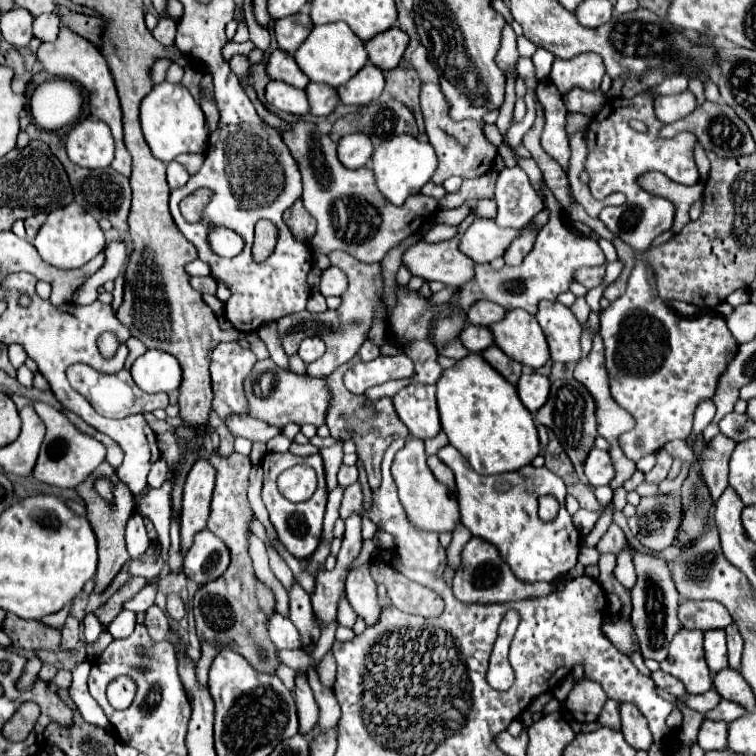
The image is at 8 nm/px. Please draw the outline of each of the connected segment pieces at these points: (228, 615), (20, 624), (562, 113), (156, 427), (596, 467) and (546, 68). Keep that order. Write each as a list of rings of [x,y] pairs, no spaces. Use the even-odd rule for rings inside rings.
[[[211,453],[207,459],[217,471],[207,529],[229,547],[231,563],[229,569],[217,581],[199,587],[195,593],[193,615],[197,625],[197,637],[201,641],[197,679],[201,681],[201,685],[207,685],[209,665],[215,659],[215,655],[223,649],[233,649],[239,655],[243,655],[255,671],[275,675],[275,669],[281,665],[281,659],[277,657],[277,649],[267,633],[267,621],[275,613],[275,593],[261,579],[257,579],[253,569],[253,559],[249,555],[249,535],[251,535],[249,521],[253,517],[253,509],[247,499],[247,485],[249,485],[251,459],[239,453],[231,453],[231,455]],[[257,645],[267,651],[267,659],[259,657]]]
[[[7,613],[3,631],[13,639],[15,647],[23,647],[31,651],[41,651],[41,649],[55,651],[59,649],[59,643],[61,643],[59,629],[51,629],[39,621],[21,619],[11,613]]]
[[[551,81],[539,83],[535,89],[537,99],[541,103],[545,113],[545,129],[541,135],[541,145],[549,155],[553,157],[561,169],[569,171],[569,143],[567,143],[567,109],[563,105],[561,93]]]
[[[145,415],[145,419],[147,419],[147,423],[149,423],[149,427],[155,431],[155,433],[165,433],[165,431],[175,431],[167,421],[159,421],[155,415]]]
[[[593,447],[589,451],[583,469],[585,469],[585,475],[587,475],[587,479],[589,479],[589,483],[593,487],[597,487],[597,485],[609,485],[609,481],[615,475],[609,453],[607,451],[601,451],[597,447]]]
[[[539,51],[533,55],[533,63],[535,63],[535,69],[537,69],[537,79],[543,81],[543,79],[549,79],[549,71],[551,71],[551,65],[553,65],[553,59],[555,55],[551,51]]]

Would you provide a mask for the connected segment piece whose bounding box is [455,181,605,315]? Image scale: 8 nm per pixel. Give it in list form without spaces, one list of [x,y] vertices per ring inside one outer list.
[[[541,183],[543,189],[543,199],[545,199],[545,209],[549,211],[549,223],[537,233],[535,245],[529,251],[529,255],[523,259],[521,265],[517,267],[503,267],[501,271],[493,271],[487,263],[475,267],[475,279],[465,283],[461,291],[455,297],[455,305],[461,307],[463,311],[469,309],[471,301],[487,299],[493,303],[499,303],[501,307],[509,309],[525,309],[527,313],[535,315],[539,311],[539,301],[557,301],[559,293],[569,291],[569,285],[575,281],[575,271],[581,267],[597,267],[605,263],[605,255],[601,247],[589,239],[575,235],[575,231],[567,225],[563,219],[563,209],[561,203],[555,199],[547,183]]]

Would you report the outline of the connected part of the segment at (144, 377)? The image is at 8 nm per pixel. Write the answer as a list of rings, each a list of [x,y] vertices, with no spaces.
[[[149,349],[145,355],[137,357],[131,365],[131,375],[135,385],[145,393],[169,393],[181,383],[181,367],[177,359],[157,349]]]

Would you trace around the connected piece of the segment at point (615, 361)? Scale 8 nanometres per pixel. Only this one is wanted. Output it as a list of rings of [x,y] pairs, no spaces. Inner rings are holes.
[[[637,263],[627,293],[601,311],[601,337],[611,381],[611,397],[635,419],[635,427],[619,437],[623,453],[637,461],[657,453],[673,439],[687,439],[693,411],[705,397],[713,397],[717,377],[725,371],[735,339],[721,315],[681,319],[665,305],[655,289],[653,273]]]

